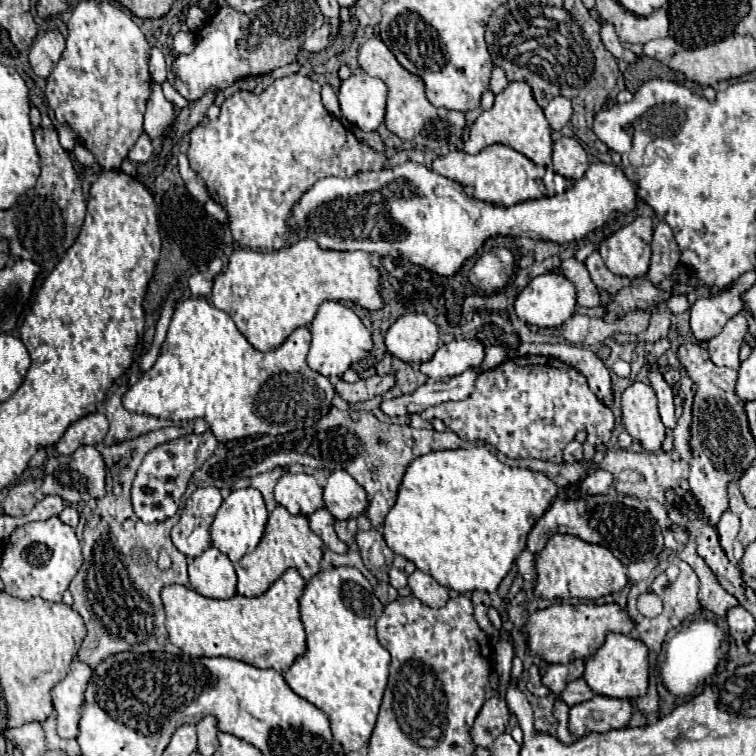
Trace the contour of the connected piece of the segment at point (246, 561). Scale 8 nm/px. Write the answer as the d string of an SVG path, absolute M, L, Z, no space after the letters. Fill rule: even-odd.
M276 506L264 530L264 536L254 552L246 554L234 563L238 574L238 594L260 596L264 594L288 568L296 568L304 580L310 580L320 570L322 560L322 540L310 530L308 516L292 516L284 506Z

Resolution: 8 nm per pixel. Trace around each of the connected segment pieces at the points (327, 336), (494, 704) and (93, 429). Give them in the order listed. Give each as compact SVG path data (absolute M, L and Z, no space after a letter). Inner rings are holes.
M338 302L320 304L320 308L310 324L310 334L312 334L312 342L310 342L310 352L306 356L306 364L314 372L318 372L326 378L340 378L354 362L362 360L372 350L372 338L370 338L368 328L350 308L346 308Z
M492 696L490 700L486 700L486 704L482 706L482 710L478 712L472 724L472 730L470 730L472 742L476 746L490 748L492 742L506 730L508 720L510 720L510 710L506 702Z
M92 412L68 426L64 436L56 444L56 452L62 456L68 456L80 446L96 446L104 440L106 434L108 434L106 416L100 412Z

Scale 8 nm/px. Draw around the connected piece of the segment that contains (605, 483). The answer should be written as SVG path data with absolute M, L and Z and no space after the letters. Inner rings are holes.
M596 470L588 474L582 482L582 490L588 494L606 494L614 482L614 476L606 470Z

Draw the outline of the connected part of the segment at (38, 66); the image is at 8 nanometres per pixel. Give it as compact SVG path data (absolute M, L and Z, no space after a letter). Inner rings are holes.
M58 30L38 36L28 54L32 70L38 76L46 78L52 72L52 68L56 66L56 62L60 60L62 52L64 52L64 36Z

